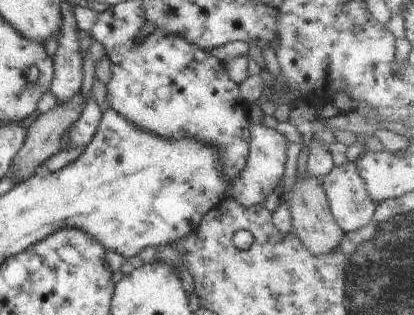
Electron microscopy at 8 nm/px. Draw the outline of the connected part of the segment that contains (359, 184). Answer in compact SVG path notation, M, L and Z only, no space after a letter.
M354 162L334 165L321 181L331 213L344 233L360 230L372 220L378 204L368 194Z

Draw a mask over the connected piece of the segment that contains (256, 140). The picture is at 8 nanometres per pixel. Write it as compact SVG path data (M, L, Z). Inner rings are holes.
M253 122L249 131L249 153L246 166L238 177L231 180L232 184L234 184L232 198L244 207L260 205L267 198L268 194L278 191L283 178L284 168L286 168L286 137L276 131L276 129L257 125Z

